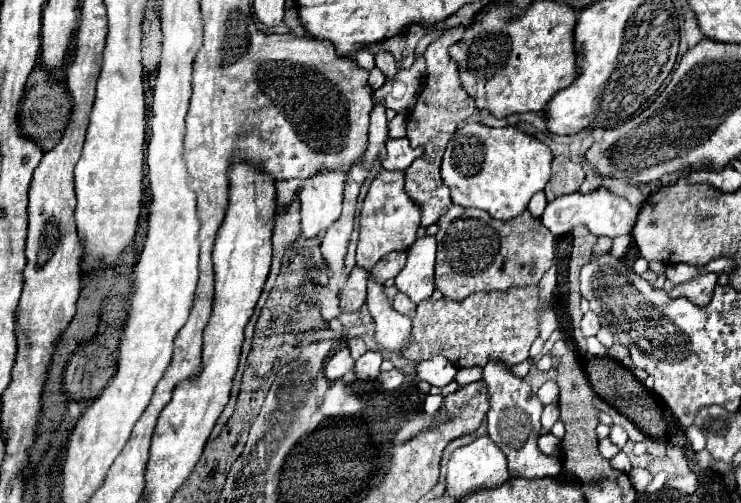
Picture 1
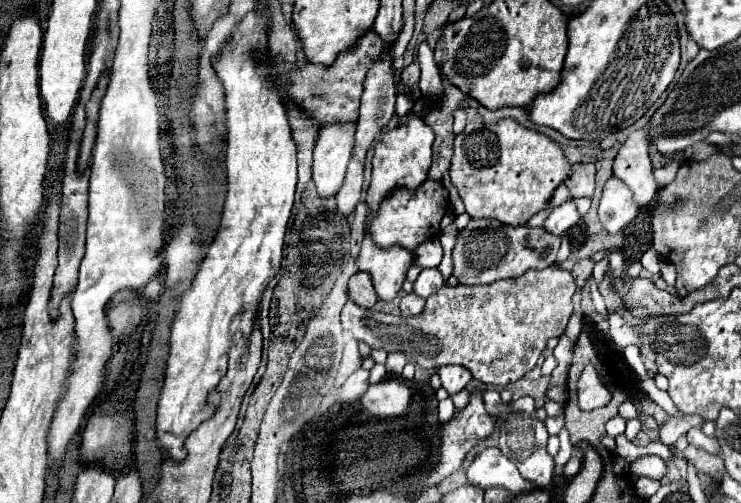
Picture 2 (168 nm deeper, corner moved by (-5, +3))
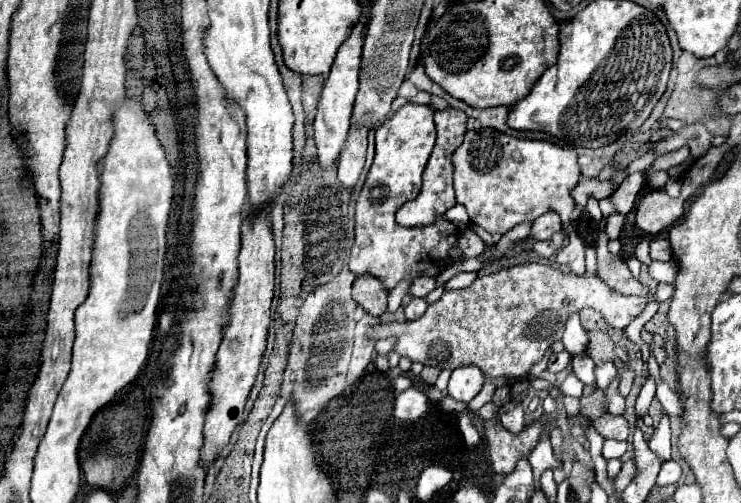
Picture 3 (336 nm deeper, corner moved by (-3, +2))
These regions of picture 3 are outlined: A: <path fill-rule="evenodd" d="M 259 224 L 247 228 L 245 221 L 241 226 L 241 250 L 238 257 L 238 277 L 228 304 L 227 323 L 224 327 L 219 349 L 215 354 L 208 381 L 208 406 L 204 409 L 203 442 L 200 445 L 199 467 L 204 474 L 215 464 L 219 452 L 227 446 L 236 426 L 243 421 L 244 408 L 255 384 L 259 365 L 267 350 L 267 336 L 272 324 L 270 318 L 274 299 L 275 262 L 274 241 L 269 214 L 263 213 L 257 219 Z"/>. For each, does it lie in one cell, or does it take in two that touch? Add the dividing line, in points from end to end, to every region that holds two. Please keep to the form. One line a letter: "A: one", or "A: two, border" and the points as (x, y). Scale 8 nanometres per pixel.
A: one

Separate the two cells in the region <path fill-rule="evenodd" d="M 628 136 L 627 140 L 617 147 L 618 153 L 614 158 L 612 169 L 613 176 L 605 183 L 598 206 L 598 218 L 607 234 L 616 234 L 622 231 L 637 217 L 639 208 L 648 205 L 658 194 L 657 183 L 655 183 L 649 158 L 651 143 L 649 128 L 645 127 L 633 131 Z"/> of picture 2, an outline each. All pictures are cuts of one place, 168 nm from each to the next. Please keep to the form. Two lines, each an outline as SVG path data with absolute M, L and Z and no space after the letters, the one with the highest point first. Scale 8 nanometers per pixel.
M645 127L631 132L625 142L620 143L613 162L613 176L633 191L635 202L644 207L658 194L657 183L649 158L651 135Z
M615 176L608 179L602 192L598 218L605 233L616 234L637 217L640 205L635 202L633 191Z

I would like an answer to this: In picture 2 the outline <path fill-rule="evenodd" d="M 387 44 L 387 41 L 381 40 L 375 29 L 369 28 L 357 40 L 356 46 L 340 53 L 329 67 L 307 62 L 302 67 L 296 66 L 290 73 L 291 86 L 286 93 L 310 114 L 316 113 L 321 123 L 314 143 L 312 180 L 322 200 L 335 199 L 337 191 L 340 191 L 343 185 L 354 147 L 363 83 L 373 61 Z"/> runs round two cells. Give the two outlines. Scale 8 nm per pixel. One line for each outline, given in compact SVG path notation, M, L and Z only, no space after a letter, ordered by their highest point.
M369 28L357 40L356 46L340 53L329 67L311 62L307 62L302 67L296 66L296 69L290 73L291 86L286 93L310 114L316 113L321 127L335 120L357 122L365 77L369 68L373 66L373 61L387 44L387 41L381 40L375 29Z
M335 120L322 126L314 143L312 180L322 200L335 199L345 180L354 147L356 122Z

